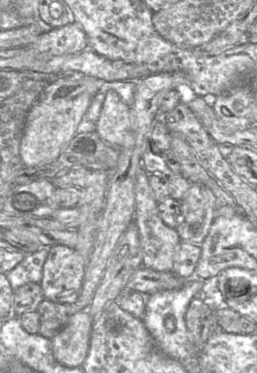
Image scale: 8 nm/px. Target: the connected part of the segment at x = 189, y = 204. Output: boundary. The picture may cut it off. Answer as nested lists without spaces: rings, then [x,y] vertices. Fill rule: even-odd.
[[[192,183],[180,202],[177,233],[182,241],[201,245],[215,218],[215,197],[212,191]]]

